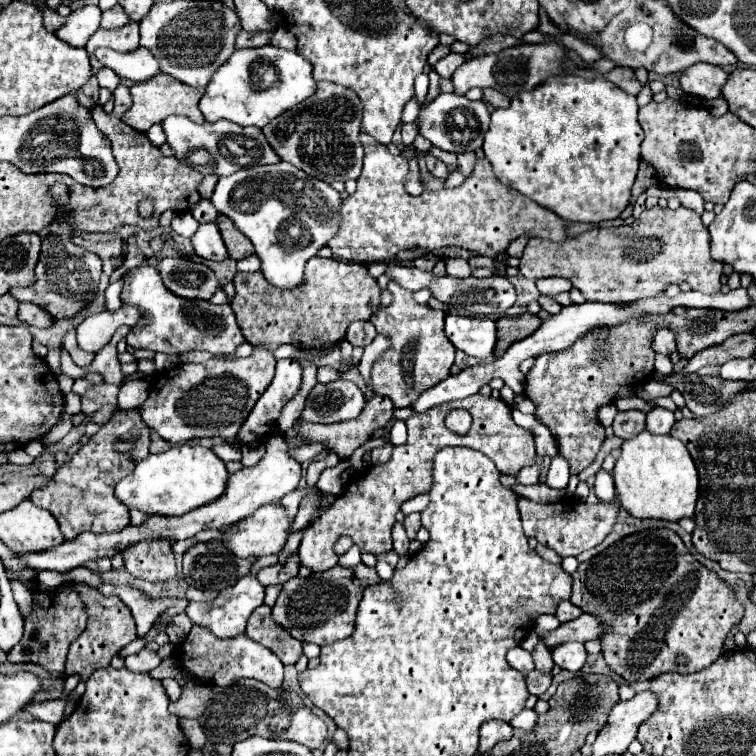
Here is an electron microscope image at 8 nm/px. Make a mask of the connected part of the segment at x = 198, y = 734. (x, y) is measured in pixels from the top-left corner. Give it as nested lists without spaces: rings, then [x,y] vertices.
[[[182,718],[182,720],[180,720],[180,728],[182,728],[182,732],[186,734],[186,738],[188,738],[188,742],[190,742],[190,746],[192,746],[194,750],[202,750],[202,748],[204,748],[206,736],[204,736],[200,724],[196,724],[196,720]]]

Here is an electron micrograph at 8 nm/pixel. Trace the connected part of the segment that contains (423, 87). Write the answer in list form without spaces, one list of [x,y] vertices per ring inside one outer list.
[[[422,73],[418,75],[418,78],[415,79],[414,82],[414,89],[416,98],[416,102],[422,106],[424,104],[424,100],[426,100],[426,96],[428,96],[428,89],[429,89],[429,77],[428,75]]]

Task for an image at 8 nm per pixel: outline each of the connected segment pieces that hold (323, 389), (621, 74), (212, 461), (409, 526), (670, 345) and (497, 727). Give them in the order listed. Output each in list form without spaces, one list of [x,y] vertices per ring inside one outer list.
[[[338,378],[332,384],[316,384],[306,398],[298,420],[318,424],[338,424],[356,418],[364,408],[364,394],[354,382]]]
[[[618,66],[618,68],[614,68],[614,70],[610,70],[610,72],[606,74],[606,80],[614,82],[618,88],[622,88],[624,92],[628,92],[628,94],[632,94],[632,96],[636,96],[636,94],[642,90],[642,84],[636,80],[634,70],[630,70],[630,68]]]
[[[174,446],[162,454],[150,454],[144,462],[136,464],[134,472],[128,474],[124,480],[116,484],[116,496],[128,506],[128,508],[138,508],[144,510],[146,514],[164,514],[164,516],[180,516],[186,514],[194,508],[200,508],[204,504],[210,504],[218,500],[228,484],[228,470],[224,462],[210,450],[202,446]]]
[[[408,514],[408,516],[406,516],[406,520],[404,520],[404,528],[406,528],[410,540],[416,538],[416,532],[420,530],[420,526],[422,526],[422,524],[420,524],[420,514]]]
[[[666,328],[658,330],[658,334],[654,336],[654,342],[652,342],[652,350],[658,354],[664,354],[664,356],[670,356],[672,352],[676,352],[676,338],[672,336],[672,332],[668,332]]]
[[[490,720],[484,722],[480,726],[480,744],[478,744],[478,752],[484,754],[488,750],[492,750],[498,742],[502,740],[510,740],[514,734],[514,728],[510,724],[504,724],[500,720]]]

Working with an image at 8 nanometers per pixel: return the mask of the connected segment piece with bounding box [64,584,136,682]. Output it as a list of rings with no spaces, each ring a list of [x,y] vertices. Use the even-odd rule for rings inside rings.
[[[64,584],[64,588],[70,588],[74,592],[78,592],[84,610],[88,614],[88,626],[85,631],[75,640],[69,648],[65,672],[66,676],[74,676],[78,674],[80,680],[88,680],[88,676],[110,664],[112,656],[116,656],[126,644],[130,644],[132,640],[136,640],[136,624],[132,618],[132,612],[128,610],[128,606],[118,598],[118,596],[102,596],[98,594],[96,588],[90,588],[88,584]]]

